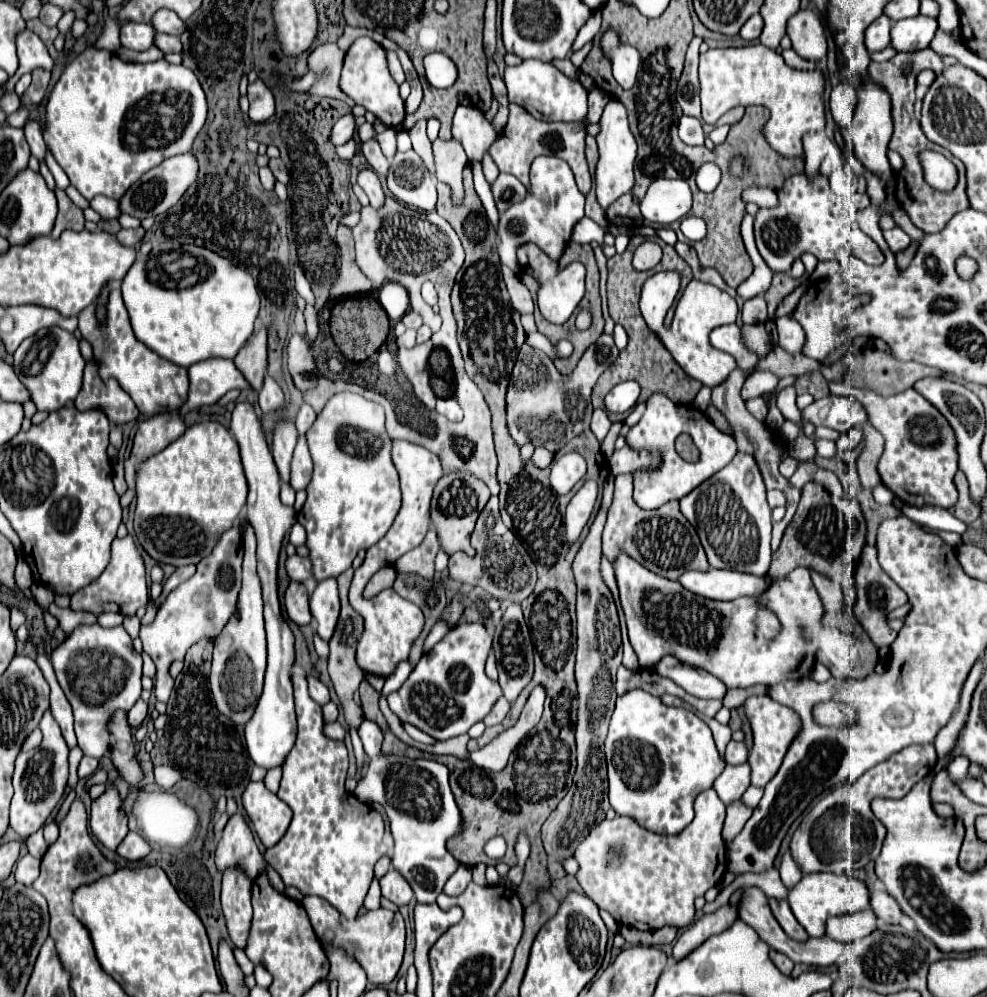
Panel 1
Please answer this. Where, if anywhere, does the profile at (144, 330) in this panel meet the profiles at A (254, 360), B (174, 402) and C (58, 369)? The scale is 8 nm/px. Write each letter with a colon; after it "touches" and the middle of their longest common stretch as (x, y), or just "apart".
A: touches (246, 344)
B: touches (138, 339)
C: apart

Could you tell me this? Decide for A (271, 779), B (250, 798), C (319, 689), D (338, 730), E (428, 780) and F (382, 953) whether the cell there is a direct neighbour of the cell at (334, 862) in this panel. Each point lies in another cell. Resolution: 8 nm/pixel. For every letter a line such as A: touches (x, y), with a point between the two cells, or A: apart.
A: touches (279, 779)
B: touches (290, 821)
C: touches (309, 694)
D: touches (329, 736)
E: touches (358, 798)
F: touches (333, 907)

